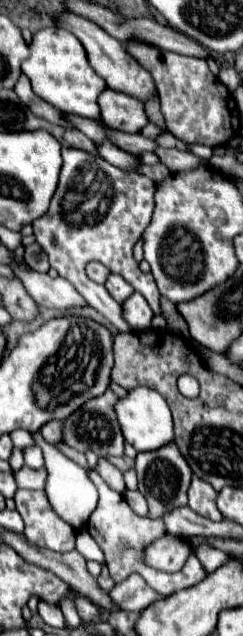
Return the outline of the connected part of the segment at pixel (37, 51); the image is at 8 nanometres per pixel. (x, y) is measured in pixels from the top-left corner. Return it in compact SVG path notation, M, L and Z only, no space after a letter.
M47 27L33 35L33 41L29 43L29 59L21 63L23 73L31 79L35 95L51 103L53 107L61 111L69 111L87 119L99 119L99 105L97 97L107 87L105 81L91 69L85 49L81 41L77 41L75 35L69 35L65 29Z

